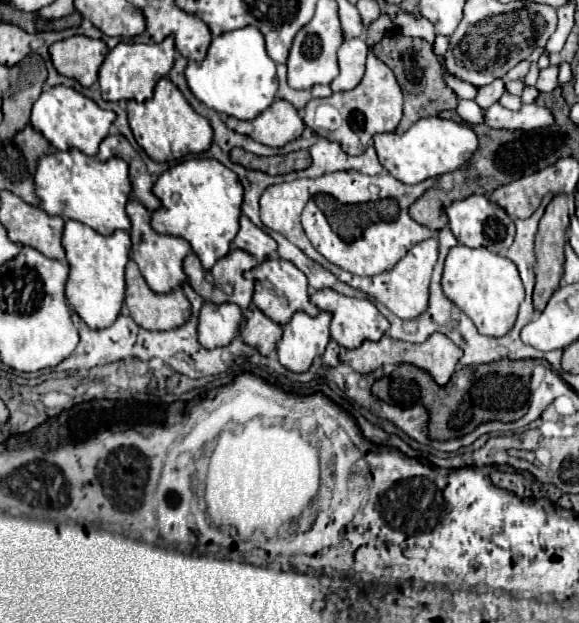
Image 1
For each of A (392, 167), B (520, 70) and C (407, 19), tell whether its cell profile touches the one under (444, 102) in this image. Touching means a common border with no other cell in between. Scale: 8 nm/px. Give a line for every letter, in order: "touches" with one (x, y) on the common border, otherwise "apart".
A: touches (416, 121)
B: apart
C: touches (424, 40)

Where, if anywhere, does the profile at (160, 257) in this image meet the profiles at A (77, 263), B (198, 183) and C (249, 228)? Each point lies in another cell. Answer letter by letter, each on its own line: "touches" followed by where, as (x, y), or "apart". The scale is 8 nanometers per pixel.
A: touches (131, 244)
B: touches (168, 234)
C: apart

